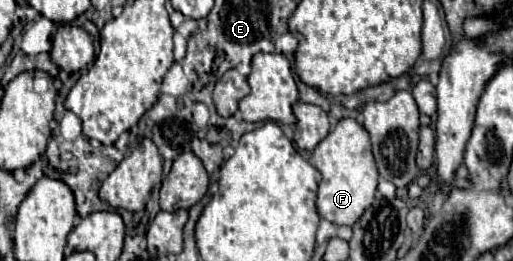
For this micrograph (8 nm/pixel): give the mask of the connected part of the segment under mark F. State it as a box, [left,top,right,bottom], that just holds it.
[310,117,378,225]

